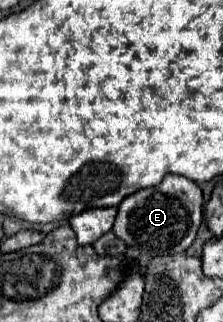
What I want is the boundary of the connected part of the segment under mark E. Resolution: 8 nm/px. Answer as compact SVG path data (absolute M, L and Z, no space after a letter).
M166 175L156 187L138 189L118 205L118 217L112 227L128 249L140 259L152 259L172 253L184 253L202 225L202 189L182 175Z

